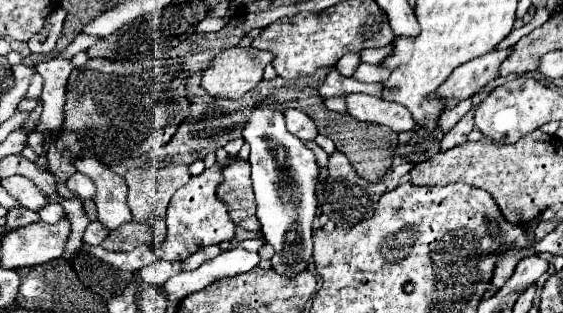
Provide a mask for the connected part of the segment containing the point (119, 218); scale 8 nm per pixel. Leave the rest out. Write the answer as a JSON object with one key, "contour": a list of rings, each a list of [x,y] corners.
{"contour":[[[66,149],[64,155],[72,161],[72,165],[88,175],[96,183],[96,207],[98,207],[98,221],[108,229],[114,231],[120,225],[128,223],[132,219],[132,213],[126,205],[128,185],[124,177],[112,173],[104,163],[98,161],[98,157],[86,157],[86,159],[74,159],[72,151]]]}

